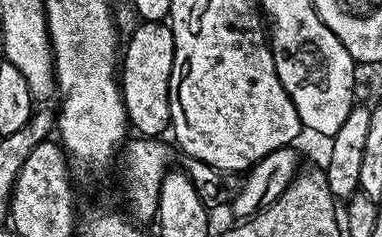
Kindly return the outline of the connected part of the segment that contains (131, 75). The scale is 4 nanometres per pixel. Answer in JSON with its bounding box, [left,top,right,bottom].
[118,22,174,137]

